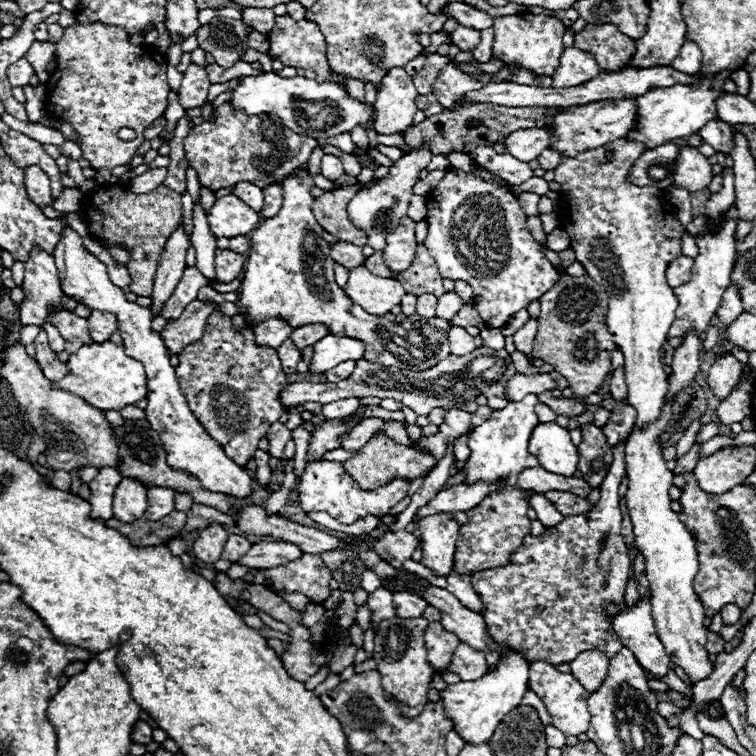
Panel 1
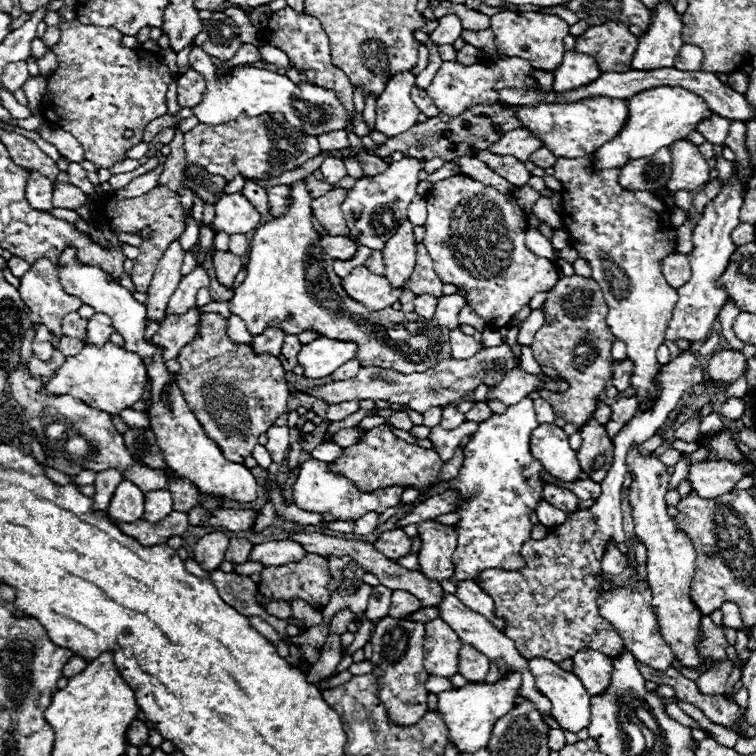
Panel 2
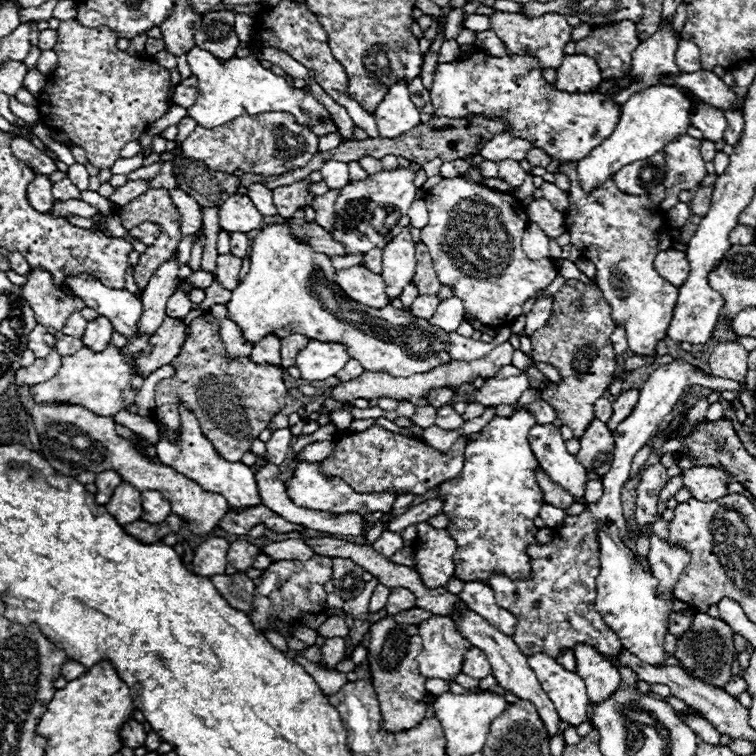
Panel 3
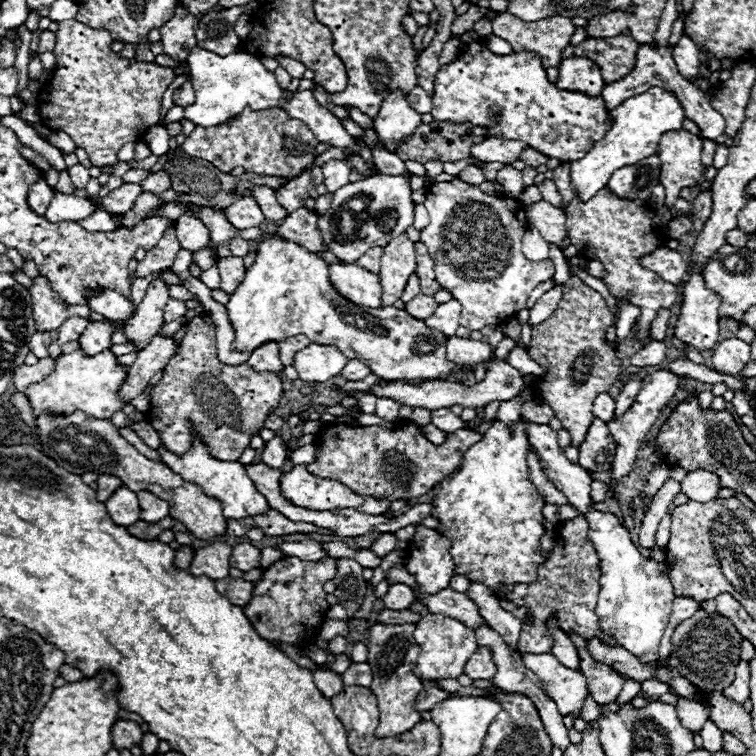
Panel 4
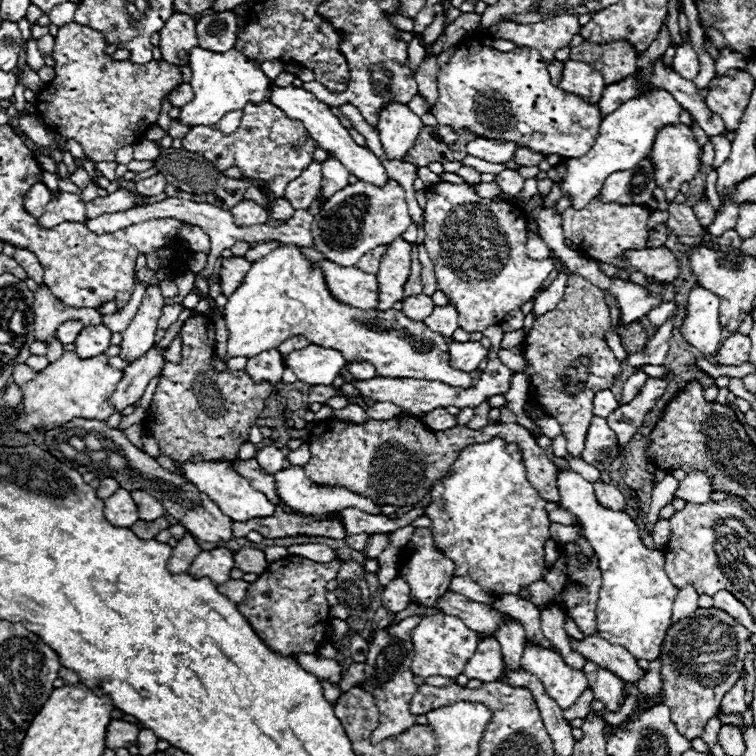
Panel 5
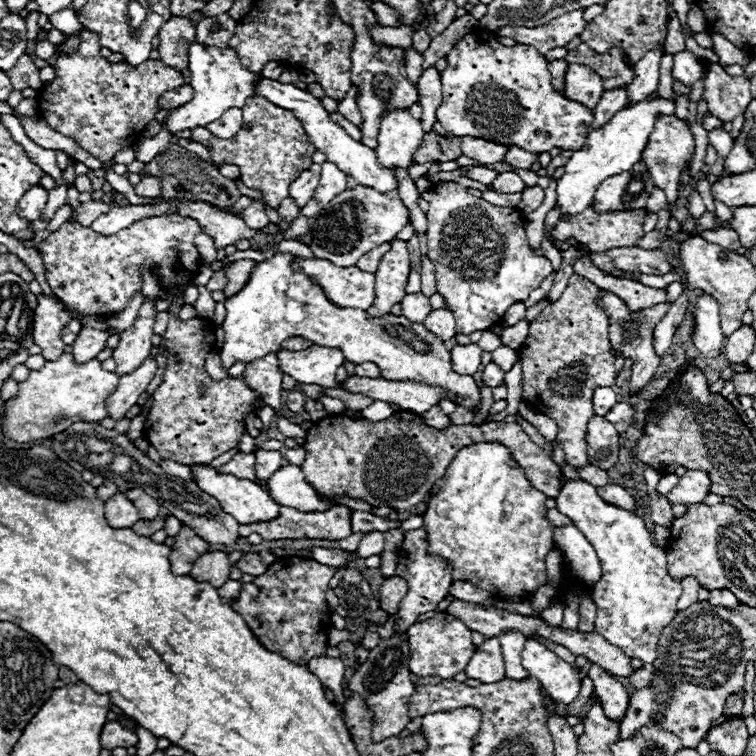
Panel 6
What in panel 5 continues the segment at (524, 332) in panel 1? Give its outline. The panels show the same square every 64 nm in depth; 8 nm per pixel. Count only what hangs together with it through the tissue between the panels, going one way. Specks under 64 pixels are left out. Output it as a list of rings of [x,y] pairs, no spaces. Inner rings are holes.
[[[560,272],[558,278],[550,284],[550,288],[544,290],[544,292],[536,298],[536,304],[534,304],[534,308],[532,308],[532,312],[534,312],[536,318],[538,318],[538,316],[544,316],[544,314],[550,312],[552,308],[556,308],[556,304],[558,304],[558,302],[562,300],[562,296],[564,296],[566,278],[568,278],[568,276],[564,276],[564,274]]]

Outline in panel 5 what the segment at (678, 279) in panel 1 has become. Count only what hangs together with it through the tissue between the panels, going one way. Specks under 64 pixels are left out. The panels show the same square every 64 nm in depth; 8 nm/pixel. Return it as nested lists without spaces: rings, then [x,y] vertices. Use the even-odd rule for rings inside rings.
[[[648,248],[640,252],[628,252],[628,260],[640,272],[654,276],[662,282],[674,282],[680,274],[678,258],[668,248]]]

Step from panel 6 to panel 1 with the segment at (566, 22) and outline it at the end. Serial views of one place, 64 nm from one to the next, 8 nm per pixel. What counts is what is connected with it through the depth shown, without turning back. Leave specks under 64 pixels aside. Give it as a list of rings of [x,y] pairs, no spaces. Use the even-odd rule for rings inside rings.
[[[524,14],[524,16],[500,16],[494,18],[494,44],[492,44],[492,58],[516,64],[522,70],[530,70],[536,76],[552,76],[560,54],[564,52],[562,34],[566,32],[566,26],[556,20],[542,14]]]

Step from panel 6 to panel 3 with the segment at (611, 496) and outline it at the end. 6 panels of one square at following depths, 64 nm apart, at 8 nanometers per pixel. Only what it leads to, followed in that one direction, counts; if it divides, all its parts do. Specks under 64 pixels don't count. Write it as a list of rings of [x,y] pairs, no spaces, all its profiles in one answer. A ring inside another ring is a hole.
[[[588,480],[584,490],[584,502],[592,504],[602,498],[602,480]]]

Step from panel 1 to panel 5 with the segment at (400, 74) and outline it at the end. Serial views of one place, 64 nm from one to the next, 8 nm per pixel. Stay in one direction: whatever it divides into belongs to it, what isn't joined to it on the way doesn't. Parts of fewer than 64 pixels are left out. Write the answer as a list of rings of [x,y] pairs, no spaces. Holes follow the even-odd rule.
[[[390,102],[380,112],[376,128],[380,132],[380,142],[386,156],[402,160],[408,148],[414,144],[422,128],[422,120],[406,104]]]

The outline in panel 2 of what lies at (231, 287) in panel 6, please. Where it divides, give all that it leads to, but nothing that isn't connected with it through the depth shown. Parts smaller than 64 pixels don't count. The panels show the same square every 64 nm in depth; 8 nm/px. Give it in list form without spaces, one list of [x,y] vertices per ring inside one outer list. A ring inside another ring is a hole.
[[[214,252],[214,270],[216,270],[216,278],[222,286],[230,288],[234,284],[236,274],[242,270],[244,262],[240,256],[232,254],[232,252]]]

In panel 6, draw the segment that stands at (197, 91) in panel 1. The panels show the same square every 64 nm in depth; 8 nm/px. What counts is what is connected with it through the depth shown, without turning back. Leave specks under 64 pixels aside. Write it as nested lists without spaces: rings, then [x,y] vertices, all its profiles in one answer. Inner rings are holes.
[[[184,84],[184,86],[180,86],[180,88],[172,90],[172,92],[166,92],[166,94],[160,98],[160,108],[164,108],[164,110],[178,108],[178,106],[182,106],[182,104],[190,102],[190,100],[192,100],[192,96],[194,96],[192,88],[190,88],[188,84]]]

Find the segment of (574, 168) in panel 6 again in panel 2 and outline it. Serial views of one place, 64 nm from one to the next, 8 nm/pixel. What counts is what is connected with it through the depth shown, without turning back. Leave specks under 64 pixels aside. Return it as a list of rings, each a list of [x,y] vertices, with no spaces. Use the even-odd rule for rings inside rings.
[[[654,88],[652,92],[640,92],[640,96],[632,96],[628,100],[628,106],[630,116],[622,132],[594,152],[596,168],[600,170],[622,166],[632,158],[652,156],[662,146],[670,146],[676,140],[686,138],[690,132],[696,130],[702,120],[712,116],[712,110],[704,102],[704,98],[696,96],[694,92],[688,92],[686,88]]]

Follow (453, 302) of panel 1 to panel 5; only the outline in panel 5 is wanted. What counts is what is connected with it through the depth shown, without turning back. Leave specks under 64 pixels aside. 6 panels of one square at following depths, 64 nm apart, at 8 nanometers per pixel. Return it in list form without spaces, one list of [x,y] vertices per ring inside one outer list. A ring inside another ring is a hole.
[[[454,304],[436,306],[432,316],[428,316],[424,324],[428,324],[428,328],[432,328],[434,332],[440,332],[444,338],[452,338],[454,330],[458,328],[458,310]]]

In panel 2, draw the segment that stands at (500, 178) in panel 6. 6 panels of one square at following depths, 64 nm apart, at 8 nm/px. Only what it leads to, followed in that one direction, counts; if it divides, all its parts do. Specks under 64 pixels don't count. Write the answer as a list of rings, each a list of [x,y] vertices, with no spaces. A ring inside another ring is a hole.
[[[482,150],[476,154],[476,158],[482,160],[490,170],[500,174],[514,186],[524,186],[528,182],[528,178],[532,176],[530,170],[514,156],[498,156],[498,154],[492,154],[490,150]]]

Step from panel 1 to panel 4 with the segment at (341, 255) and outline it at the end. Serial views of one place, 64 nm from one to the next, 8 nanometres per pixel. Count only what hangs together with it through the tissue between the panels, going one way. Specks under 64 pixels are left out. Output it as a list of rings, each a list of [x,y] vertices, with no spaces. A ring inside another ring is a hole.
[[[300,208],[284,218],[284,224],[278,226],[278,234],[286,240],[292,240],[310,252],[328,252],[326,242],[318,230],[316,214],[308,214],[308,210]]]

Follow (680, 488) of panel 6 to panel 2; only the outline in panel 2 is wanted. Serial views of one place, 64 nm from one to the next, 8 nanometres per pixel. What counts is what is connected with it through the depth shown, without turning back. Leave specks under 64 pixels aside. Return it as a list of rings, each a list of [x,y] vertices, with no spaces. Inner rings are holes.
[[[730,460],[696,462],[690,468],[688,482],[704,498],[716,498],[736,486],[744,478],[744,468]]]

